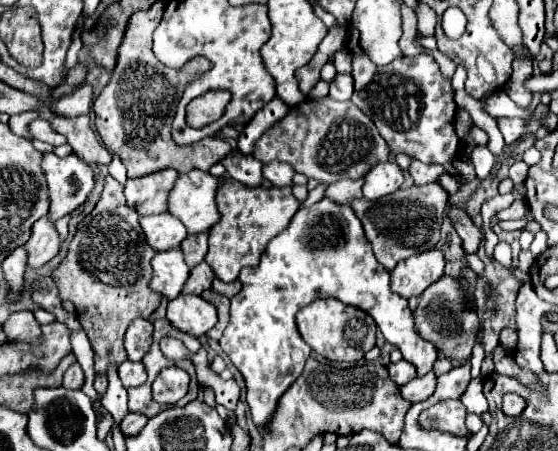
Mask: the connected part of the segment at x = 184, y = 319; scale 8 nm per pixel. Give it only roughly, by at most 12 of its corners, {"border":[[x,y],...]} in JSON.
{"border":[[179,294],[167,320],[201,338],[215,326],[217,310],[201,296]]}

